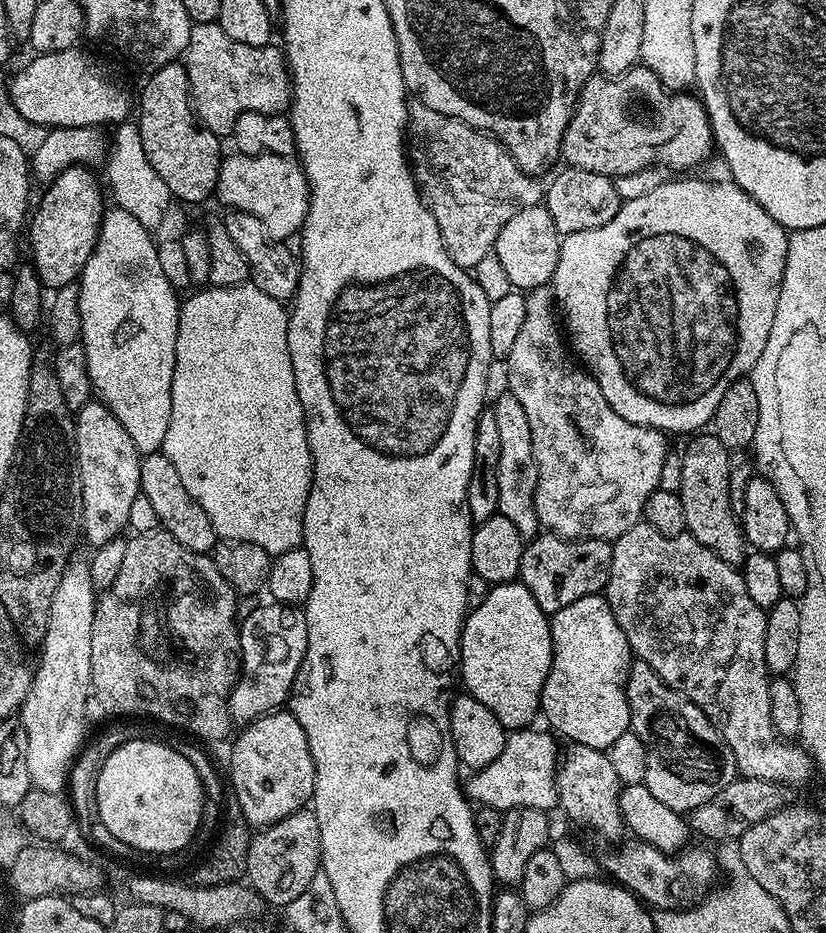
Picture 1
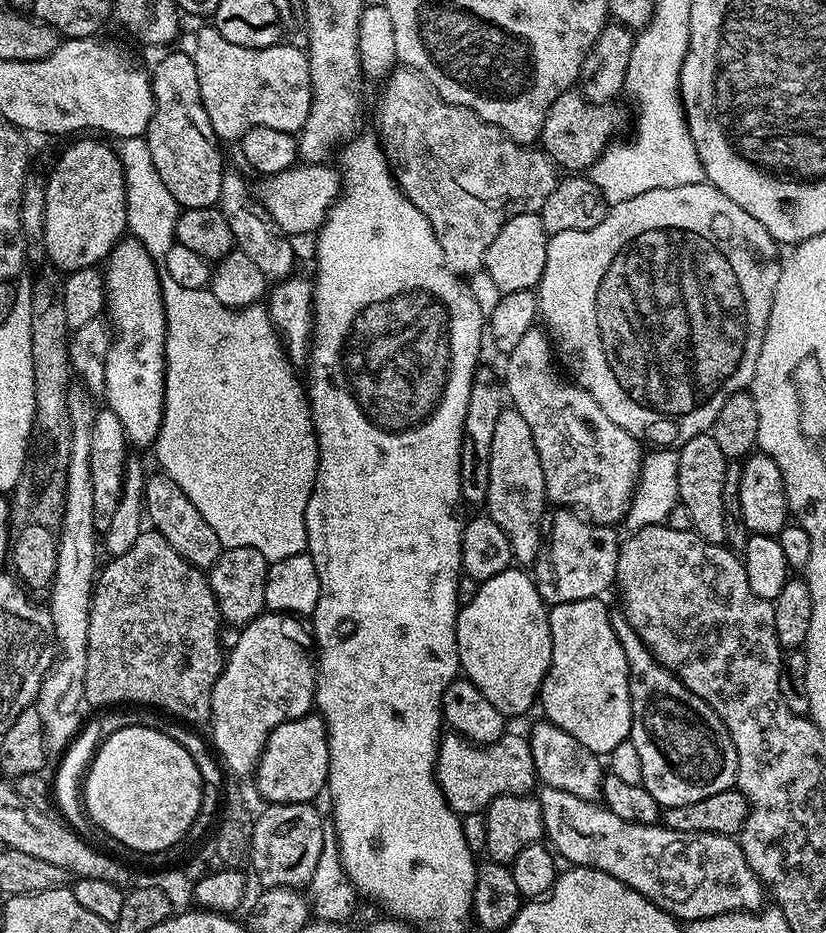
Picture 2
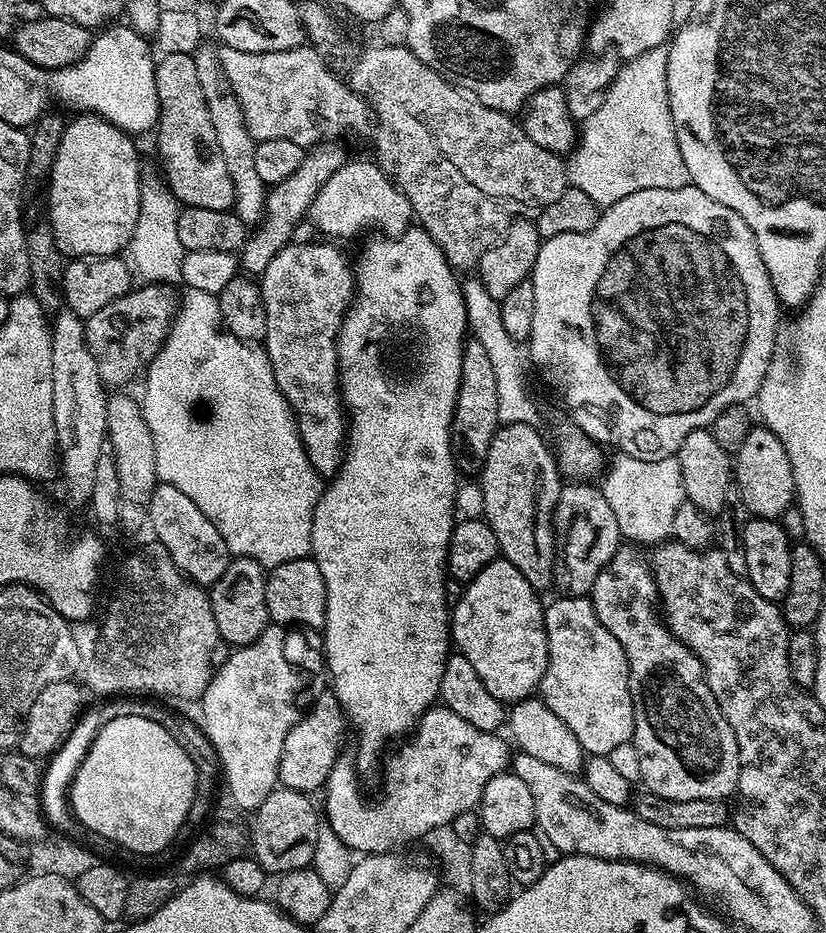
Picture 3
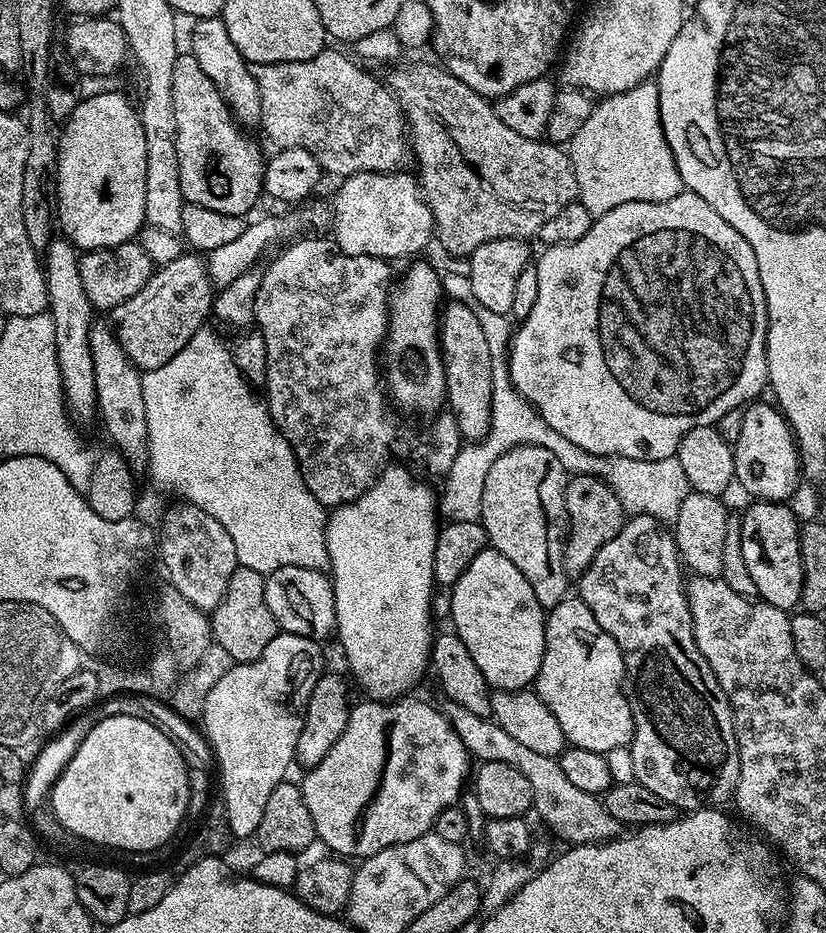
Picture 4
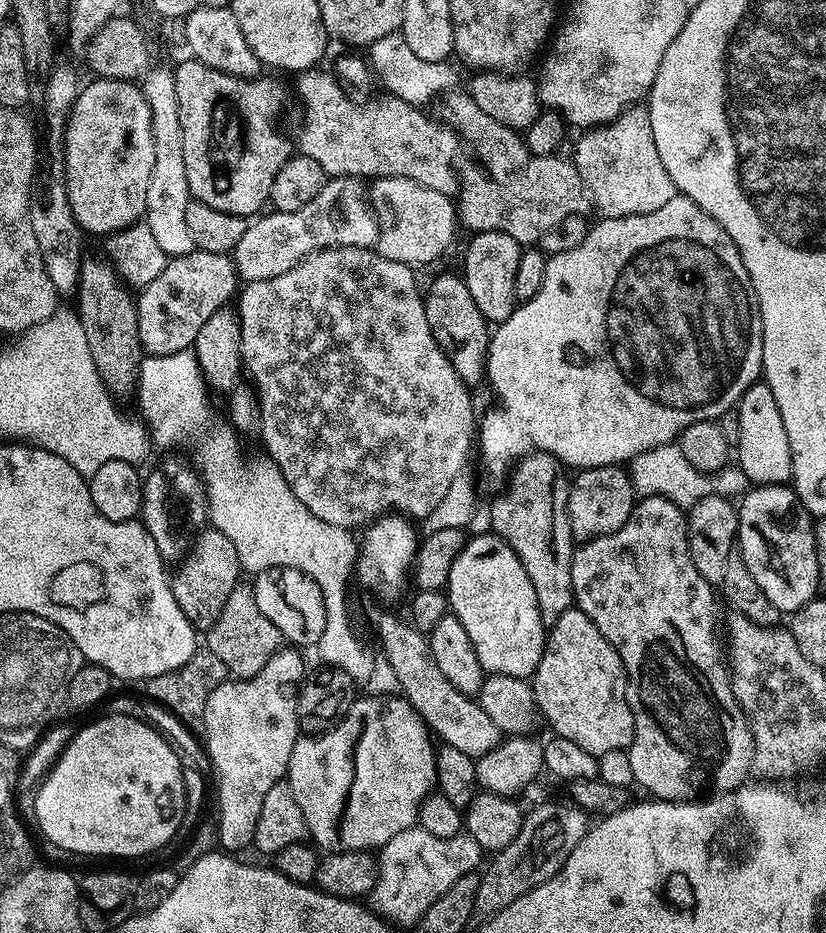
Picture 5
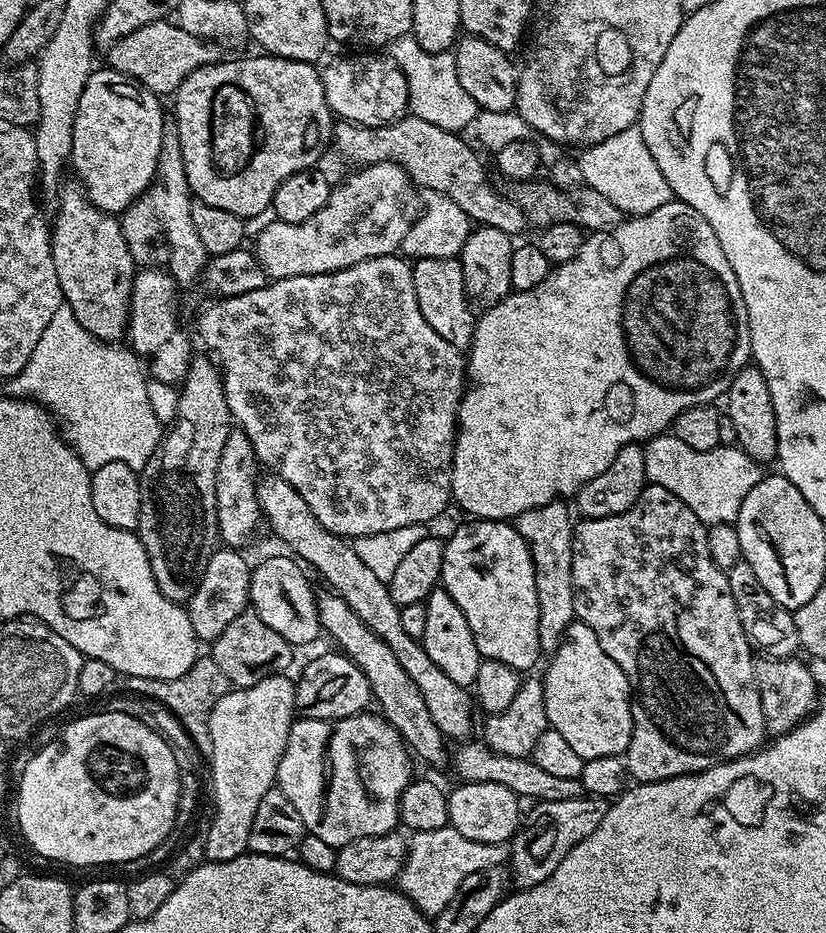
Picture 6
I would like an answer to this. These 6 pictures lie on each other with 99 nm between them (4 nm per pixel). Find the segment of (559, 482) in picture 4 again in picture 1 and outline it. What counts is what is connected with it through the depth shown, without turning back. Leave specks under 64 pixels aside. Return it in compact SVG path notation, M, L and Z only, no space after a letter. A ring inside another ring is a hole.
M510 390L496 400L496 405L491 405L490 411L494 414L494 422L498 422L498 506L499 515L510 518L514 522L518 534L525 538L537 535L540 528L540 520L536 517L534 506L534 494L538 474L536 473L536 459L534 458L534 446L530 434L530 421L526 418L526 410L522 410L522 402L514 398Z

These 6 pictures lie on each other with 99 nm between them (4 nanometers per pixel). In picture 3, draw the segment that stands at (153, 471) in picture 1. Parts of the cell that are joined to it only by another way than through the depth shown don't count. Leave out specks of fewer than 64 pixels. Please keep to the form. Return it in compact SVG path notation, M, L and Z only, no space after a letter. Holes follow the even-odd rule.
M157 483L154 490L154 499L150 501L150 518L148 528L153 532L155 543L166 546L170 558L174 558L174 566L184 573L189 580L201 586L211 586L226 574L226 566L230 559L230 553L226 542L222 539L222 534L190 502L187 494L182 494L182 490L177 490L175 486Z

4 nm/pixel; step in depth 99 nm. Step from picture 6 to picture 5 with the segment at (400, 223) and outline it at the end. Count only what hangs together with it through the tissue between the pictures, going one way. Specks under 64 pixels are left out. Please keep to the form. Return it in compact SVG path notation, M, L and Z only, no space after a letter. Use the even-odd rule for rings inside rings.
M334 176L325 179L322 190L306 206L297 212L269 211L269 216L260 214L249 223L246 234L238 242L232 253L232 261L236 264L236 274L241 281L253 284L270 278L278 278L278 274L286 274L298 262L305 260L310 254L321 252L327 248L372 248L380 237L380 223L372 213L372 205L363 179L355 176Z

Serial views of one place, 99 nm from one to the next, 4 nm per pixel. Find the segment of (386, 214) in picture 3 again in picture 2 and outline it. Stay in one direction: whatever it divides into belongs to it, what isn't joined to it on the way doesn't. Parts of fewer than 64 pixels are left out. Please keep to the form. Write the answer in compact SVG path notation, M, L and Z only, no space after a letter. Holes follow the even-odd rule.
M301 163L273 176L265 176L259 182L260 203L272 215L272 221L279 226L280 231L292 238L304 236L307 232L319 232L342 191L342 180L337 169L328 164Z

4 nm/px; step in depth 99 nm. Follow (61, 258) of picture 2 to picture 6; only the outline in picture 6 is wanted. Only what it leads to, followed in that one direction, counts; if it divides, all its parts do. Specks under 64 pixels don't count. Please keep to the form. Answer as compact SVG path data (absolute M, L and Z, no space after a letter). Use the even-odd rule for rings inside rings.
M107 66L101 68L101 72L100 69L93 71L78 102L78 114L74 118L74 142L70 168L71 171L72 168L76 171L81 184L79 187L90 203L104 212L119 214L125 212L135 200L141 199L155 181L158 154L162 150L162 134L166 121L164 121L164 112L156 101L159 100L157 93L142 87L121 72L114 72Z

